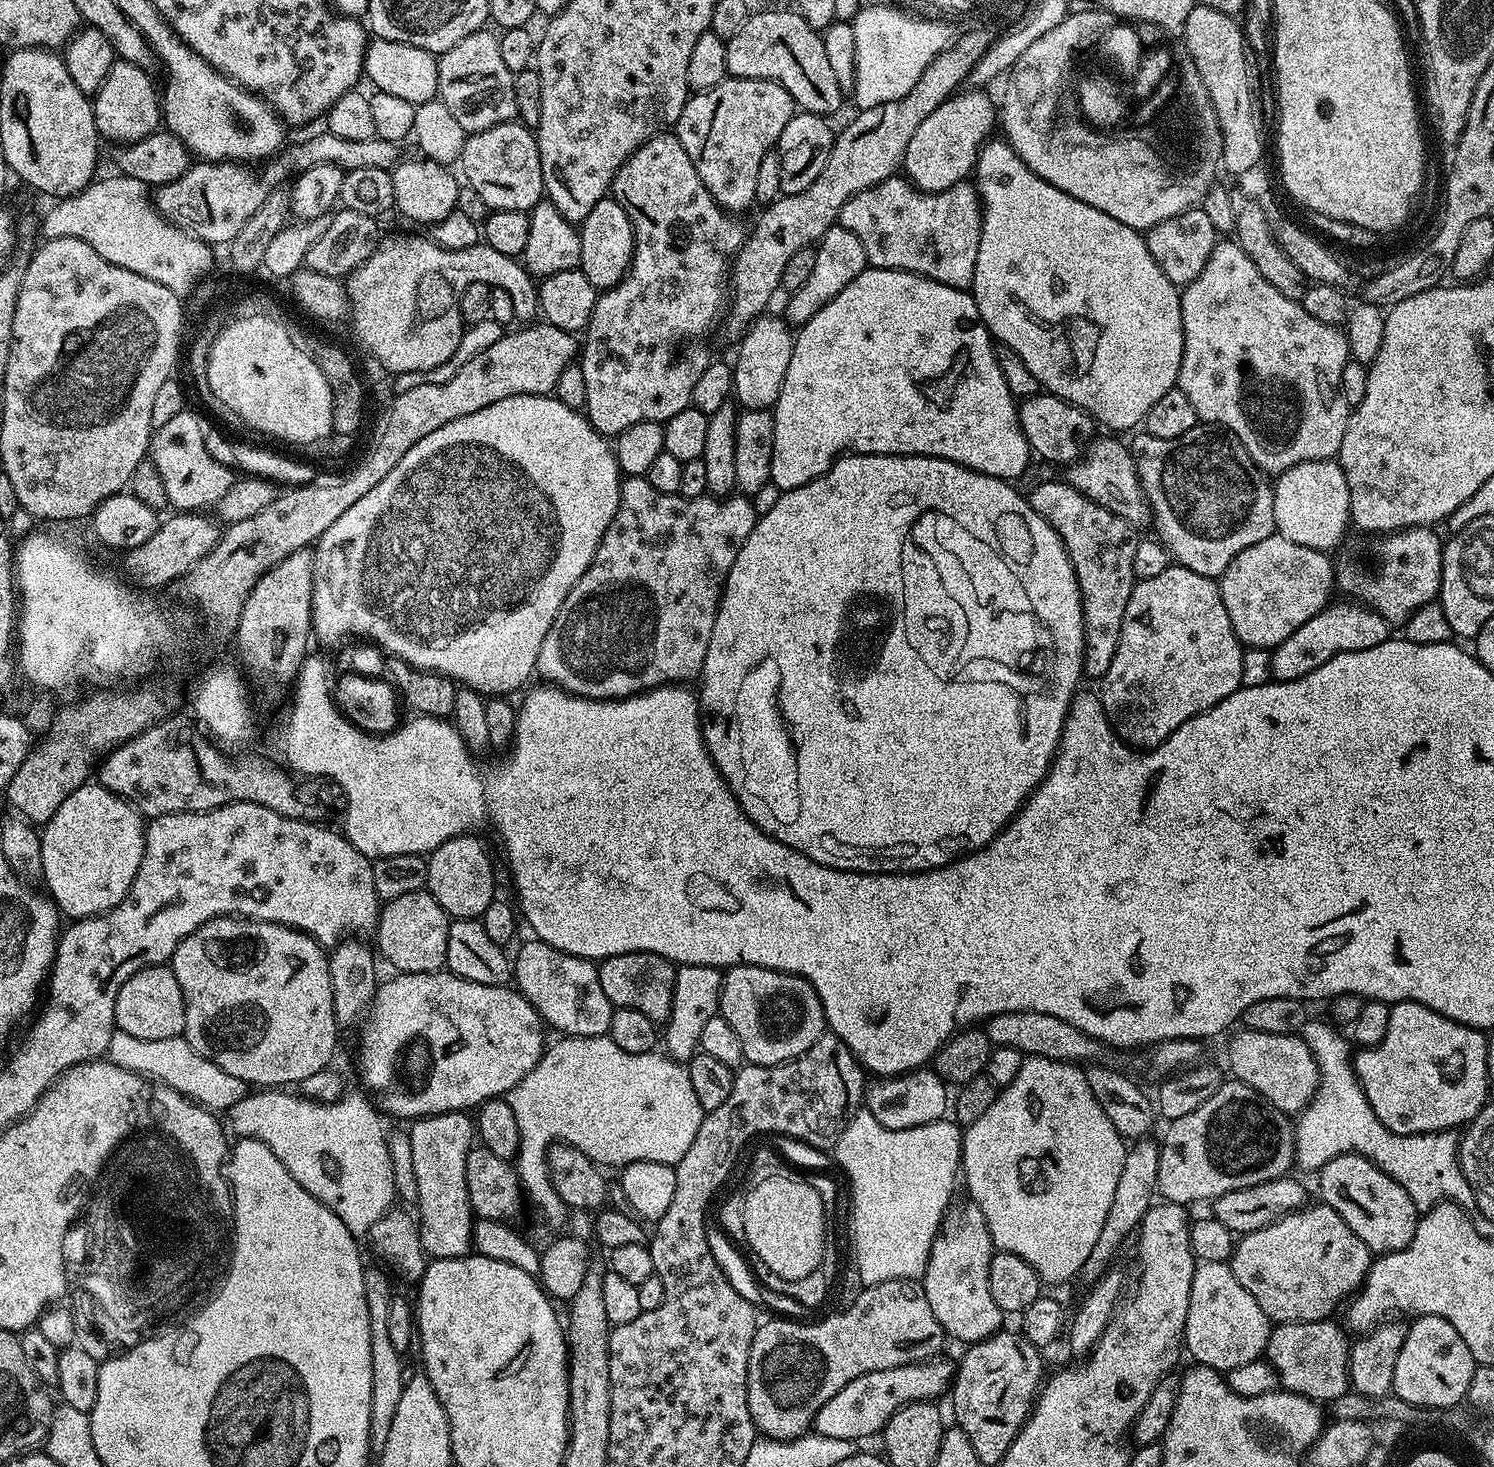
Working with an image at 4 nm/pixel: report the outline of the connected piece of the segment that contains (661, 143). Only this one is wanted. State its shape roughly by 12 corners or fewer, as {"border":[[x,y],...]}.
{"border":[[671,131],[611,199],[632,264],[578,363],[605,438],[692,404],[746,228]]}

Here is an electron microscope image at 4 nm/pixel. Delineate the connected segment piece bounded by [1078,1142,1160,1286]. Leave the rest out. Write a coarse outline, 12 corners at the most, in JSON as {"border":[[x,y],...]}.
{"border":[[1159,1147],[1124,1153],[1122,1178],[1079,1283],[1109,1271],[1116,1251],[1154,1203]]}

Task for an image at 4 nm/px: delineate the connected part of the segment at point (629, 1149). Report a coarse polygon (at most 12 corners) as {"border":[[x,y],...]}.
{"border":[[564,1036],[506,1093],[521,1178],[557,1142],[675,1166],[706,1115],[688,1069]]}

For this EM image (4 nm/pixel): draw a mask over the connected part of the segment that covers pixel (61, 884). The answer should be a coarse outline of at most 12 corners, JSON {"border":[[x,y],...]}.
{"border":[[98,782],[42,828],[42,880],[65,917],[126,899],[145,817]]}

